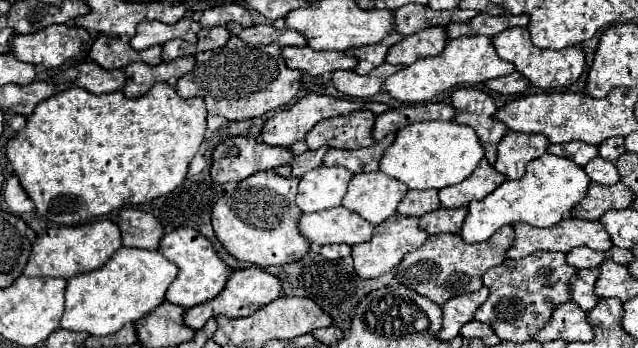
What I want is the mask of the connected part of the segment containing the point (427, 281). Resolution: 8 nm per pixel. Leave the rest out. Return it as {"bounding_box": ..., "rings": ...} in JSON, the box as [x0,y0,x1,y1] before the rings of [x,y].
{"bounding_box":[398,225,514,305],"rings":[[[504,225],[498,229],[488,241],[468,245],[460,235],[454,233],[438,233],[426,239],[422,247],[410,251],[398,267],[398,281],[416,293],[432,299],[438,305],[444,305],[448,299],[460,293],[472,293],[482,287],[482,275],[490,269],[500,265],[506,259],[506,251],[514,243],[514,227]]]}

